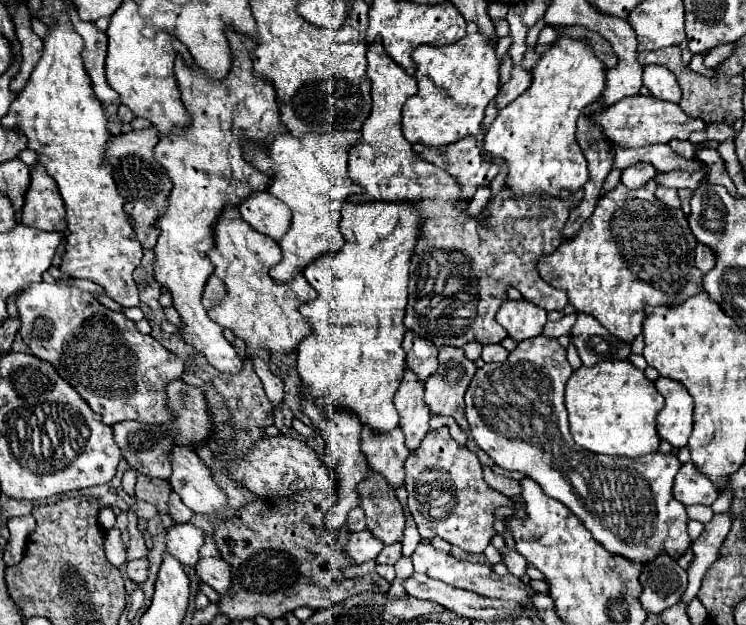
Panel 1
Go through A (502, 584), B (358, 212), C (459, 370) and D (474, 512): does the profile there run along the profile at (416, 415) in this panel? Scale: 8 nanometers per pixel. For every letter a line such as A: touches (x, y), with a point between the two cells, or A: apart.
A: apart
B: touches (394, 396)
C: touches (424, 400)
D: touches (421, 441)

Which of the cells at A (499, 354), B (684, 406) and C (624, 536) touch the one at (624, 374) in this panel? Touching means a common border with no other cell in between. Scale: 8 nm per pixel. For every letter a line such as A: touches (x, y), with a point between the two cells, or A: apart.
A: apart
B: touches (659, 409)
C: touches (586, 448)

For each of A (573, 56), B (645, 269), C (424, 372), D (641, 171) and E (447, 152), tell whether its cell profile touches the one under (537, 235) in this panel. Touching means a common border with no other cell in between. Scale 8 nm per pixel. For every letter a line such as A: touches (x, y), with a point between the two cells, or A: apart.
A: touches (531, 193)
B: touches (548, 282)
C: touches (423, 338)
D: apart
E: touches (445, 172)

